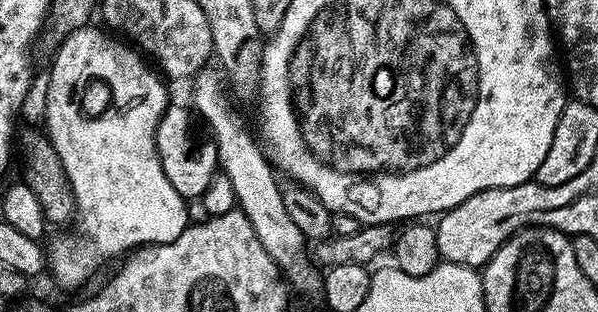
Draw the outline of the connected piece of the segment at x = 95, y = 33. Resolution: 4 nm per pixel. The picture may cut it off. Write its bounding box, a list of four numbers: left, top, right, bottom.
[45,28,189,289]

